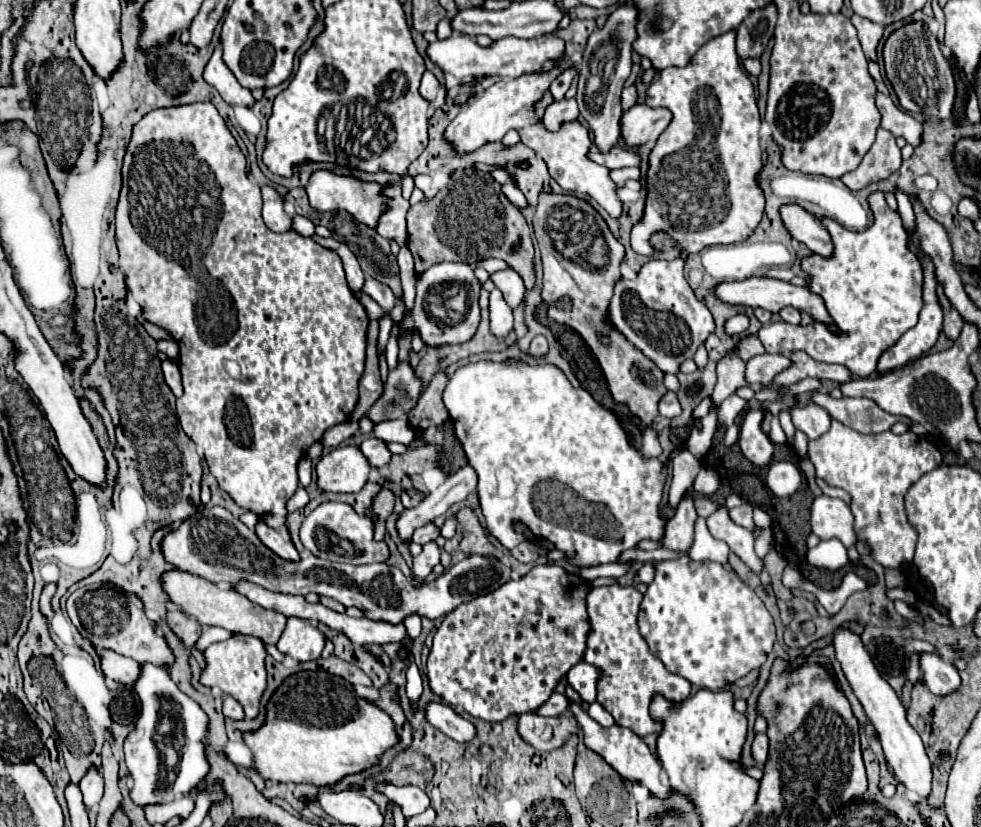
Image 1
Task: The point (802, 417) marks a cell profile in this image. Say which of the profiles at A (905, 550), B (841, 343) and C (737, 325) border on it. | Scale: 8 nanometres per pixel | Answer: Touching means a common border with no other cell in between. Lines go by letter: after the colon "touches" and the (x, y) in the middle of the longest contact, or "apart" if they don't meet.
A: touches (824, 432)
B: apart
C: apart

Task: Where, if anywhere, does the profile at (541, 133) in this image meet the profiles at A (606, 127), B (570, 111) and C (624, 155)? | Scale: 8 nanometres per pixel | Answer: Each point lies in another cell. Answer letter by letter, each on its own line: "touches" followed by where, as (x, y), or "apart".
A: touches (588, 128)
B: touches (559, 125)
C: touches (597, 162)

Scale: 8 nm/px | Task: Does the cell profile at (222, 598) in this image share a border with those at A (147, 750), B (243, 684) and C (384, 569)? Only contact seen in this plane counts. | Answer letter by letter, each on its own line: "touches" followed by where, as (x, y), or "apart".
A: apart
B: touches (251, 636)
C: touches (204, 578)

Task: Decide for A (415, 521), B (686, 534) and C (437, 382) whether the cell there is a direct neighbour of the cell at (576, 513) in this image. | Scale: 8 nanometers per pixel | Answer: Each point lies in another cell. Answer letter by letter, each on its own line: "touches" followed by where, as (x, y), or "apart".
A: touches (475, 474)
B: touches (664, 530)
C: touches (443, 400)

